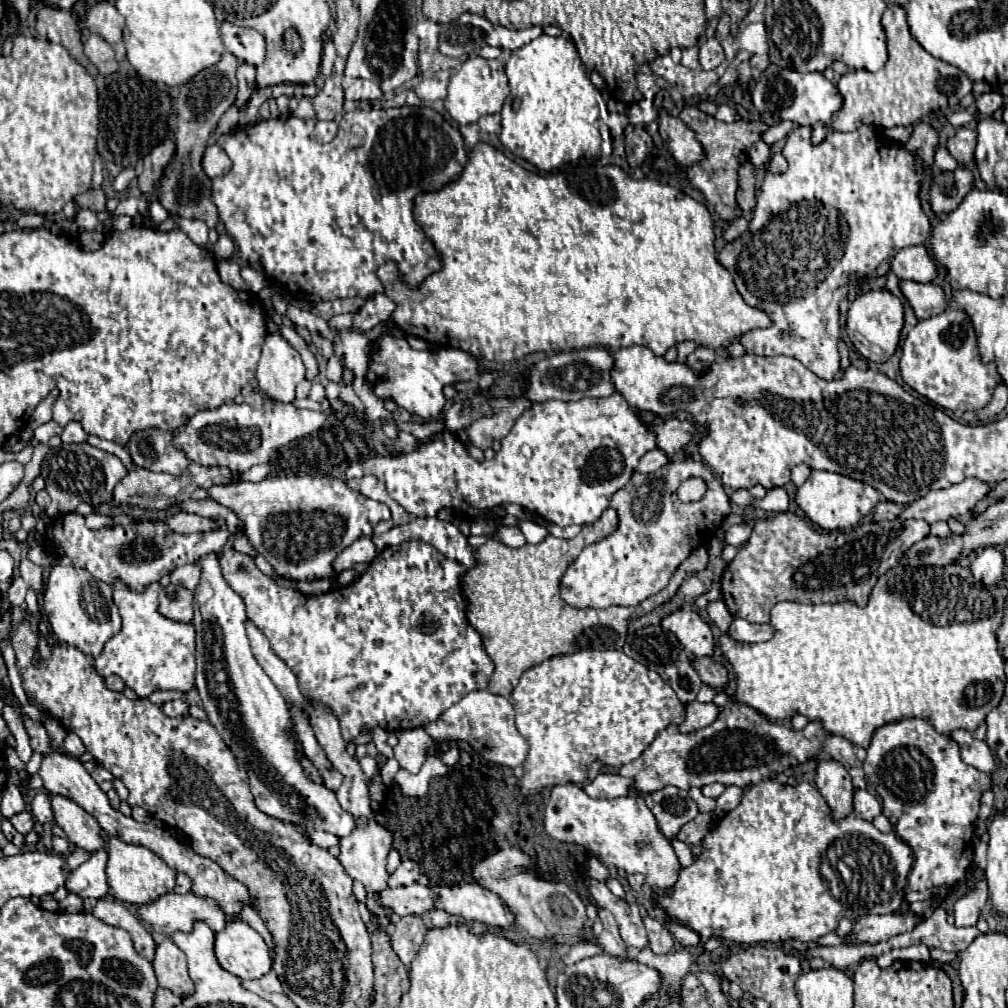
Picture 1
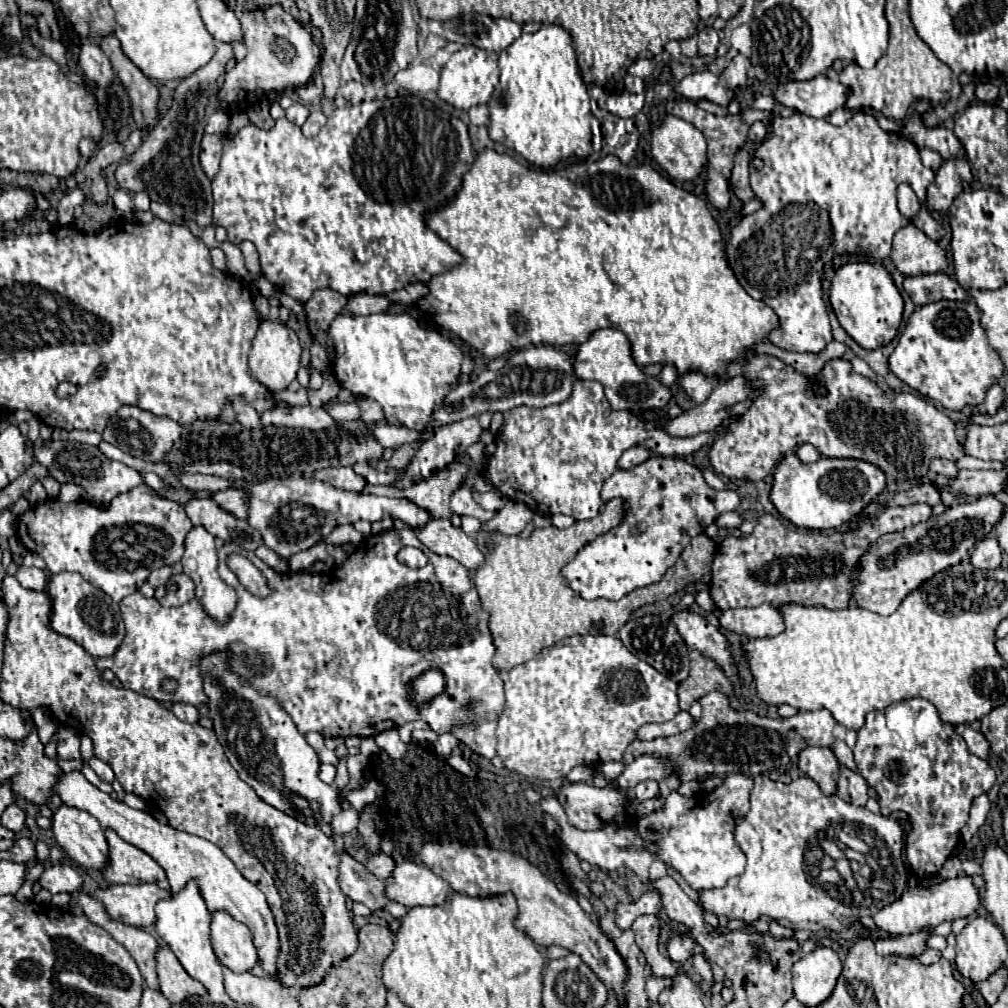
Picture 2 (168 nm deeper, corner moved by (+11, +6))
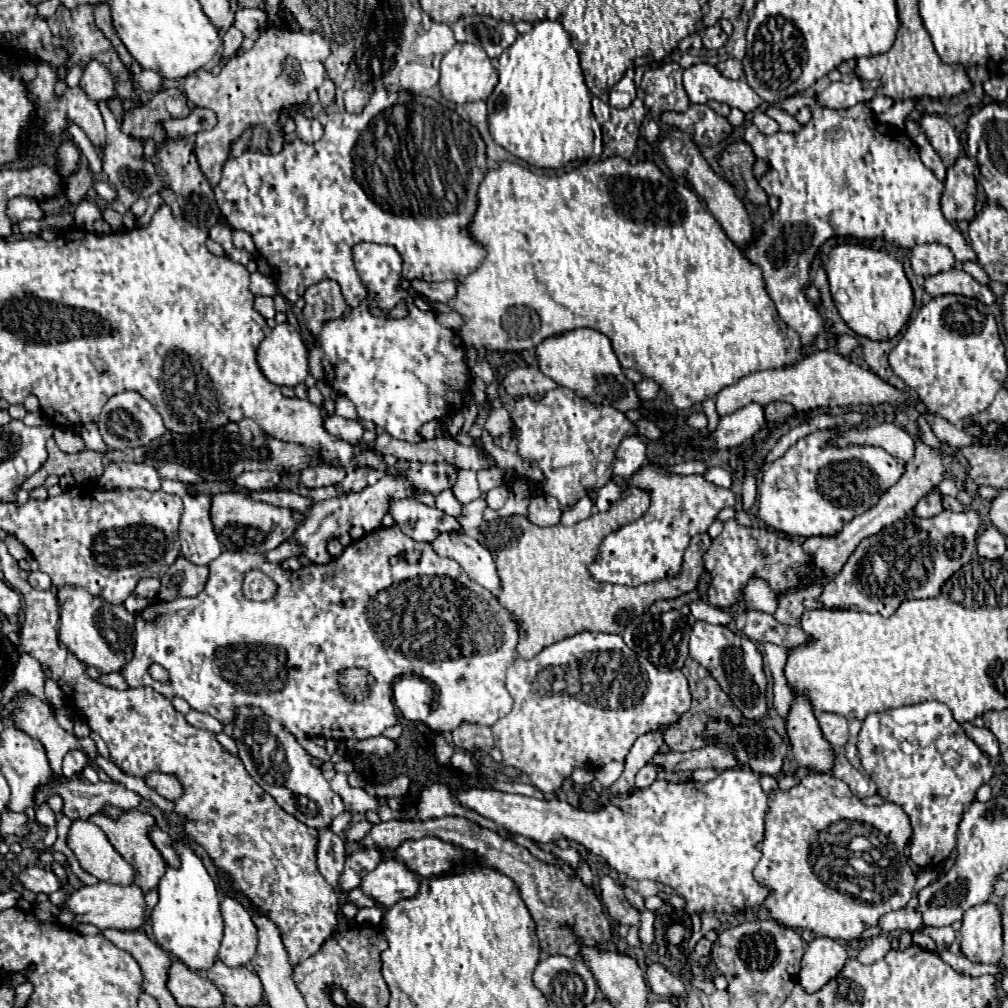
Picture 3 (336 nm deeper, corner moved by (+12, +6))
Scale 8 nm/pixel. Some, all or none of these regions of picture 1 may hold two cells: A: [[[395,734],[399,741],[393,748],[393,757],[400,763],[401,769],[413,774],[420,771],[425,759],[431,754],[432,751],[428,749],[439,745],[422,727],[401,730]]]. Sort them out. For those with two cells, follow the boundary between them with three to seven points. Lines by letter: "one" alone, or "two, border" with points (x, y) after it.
A: one

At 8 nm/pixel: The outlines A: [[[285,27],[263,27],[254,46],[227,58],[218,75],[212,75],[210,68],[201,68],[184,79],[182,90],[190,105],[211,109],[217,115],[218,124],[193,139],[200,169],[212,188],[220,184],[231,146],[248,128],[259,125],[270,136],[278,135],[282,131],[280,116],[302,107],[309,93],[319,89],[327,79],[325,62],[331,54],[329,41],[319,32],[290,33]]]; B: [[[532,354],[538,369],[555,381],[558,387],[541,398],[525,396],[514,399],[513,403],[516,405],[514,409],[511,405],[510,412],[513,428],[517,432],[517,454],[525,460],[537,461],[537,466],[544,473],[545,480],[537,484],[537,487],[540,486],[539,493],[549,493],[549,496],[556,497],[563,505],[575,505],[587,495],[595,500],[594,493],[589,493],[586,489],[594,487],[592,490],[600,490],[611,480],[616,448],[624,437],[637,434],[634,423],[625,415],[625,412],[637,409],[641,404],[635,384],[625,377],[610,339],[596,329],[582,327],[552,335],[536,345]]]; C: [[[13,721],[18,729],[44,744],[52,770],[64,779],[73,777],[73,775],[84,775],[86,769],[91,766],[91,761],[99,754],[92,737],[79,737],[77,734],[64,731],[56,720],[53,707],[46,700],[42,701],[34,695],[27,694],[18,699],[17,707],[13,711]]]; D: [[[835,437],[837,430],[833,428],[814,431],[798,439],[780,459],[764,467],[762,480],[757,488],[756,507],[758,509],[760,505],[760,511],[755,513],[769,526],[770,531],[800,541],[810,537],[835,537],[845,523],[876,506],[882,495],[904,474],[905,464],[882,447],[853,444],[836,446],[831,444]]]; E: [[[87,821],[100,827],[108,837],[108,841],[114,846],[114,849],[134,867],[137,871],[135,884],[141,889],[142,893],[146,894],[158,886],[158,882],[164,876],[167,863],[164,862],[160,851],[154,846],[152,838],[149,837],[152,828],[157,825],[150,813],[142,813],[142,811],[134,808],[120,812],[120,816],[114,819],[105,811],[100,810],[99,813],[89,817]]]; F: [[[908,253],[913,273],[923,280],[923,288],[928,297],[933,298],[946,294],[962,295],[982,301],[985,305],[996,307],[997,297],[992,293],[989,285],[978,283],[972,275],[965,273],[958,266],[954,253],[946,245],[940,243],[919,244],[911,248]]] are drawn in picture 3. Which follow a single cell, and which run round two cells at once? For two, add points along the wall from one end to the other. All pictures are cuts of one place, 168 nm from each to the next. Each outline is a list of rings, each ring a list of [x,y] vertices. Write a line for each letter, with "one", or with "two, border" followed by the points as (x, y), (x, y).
A: one
B: two, border (558, 386), (566, 386), (583, 398), (617, 408), (624, 412)
C: two, border (90, 761), (81, 750), (70, 750), (62, 758), (60, 768), (62, 776)
D: one
E: one
F: two, border (958, 266), (937, 272), (923, 280)

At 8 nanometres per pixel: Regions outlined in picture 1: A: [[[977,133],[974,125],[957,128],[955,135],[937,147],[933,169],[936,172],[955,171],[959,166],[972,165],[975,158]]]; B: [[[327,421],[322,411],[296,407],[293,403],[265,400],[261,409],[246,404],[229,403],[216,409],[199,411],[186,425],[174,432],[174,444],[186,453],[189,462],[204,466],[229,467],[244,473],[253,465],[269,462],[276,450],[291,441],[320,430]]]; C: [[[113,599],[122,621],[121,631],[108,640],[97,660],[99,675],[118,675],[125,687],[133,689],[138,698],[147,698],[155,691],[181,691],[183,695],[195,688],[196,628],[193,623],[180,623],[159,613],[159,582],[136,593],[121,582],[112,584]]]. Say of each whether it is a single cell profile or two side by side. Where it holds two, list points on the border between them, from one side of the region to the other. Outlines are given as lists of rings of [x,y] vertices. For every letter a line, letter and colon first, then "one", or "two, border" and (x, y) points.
A: two, border (943, 143), (945, 149), (959, 165)
B: one
C: one

